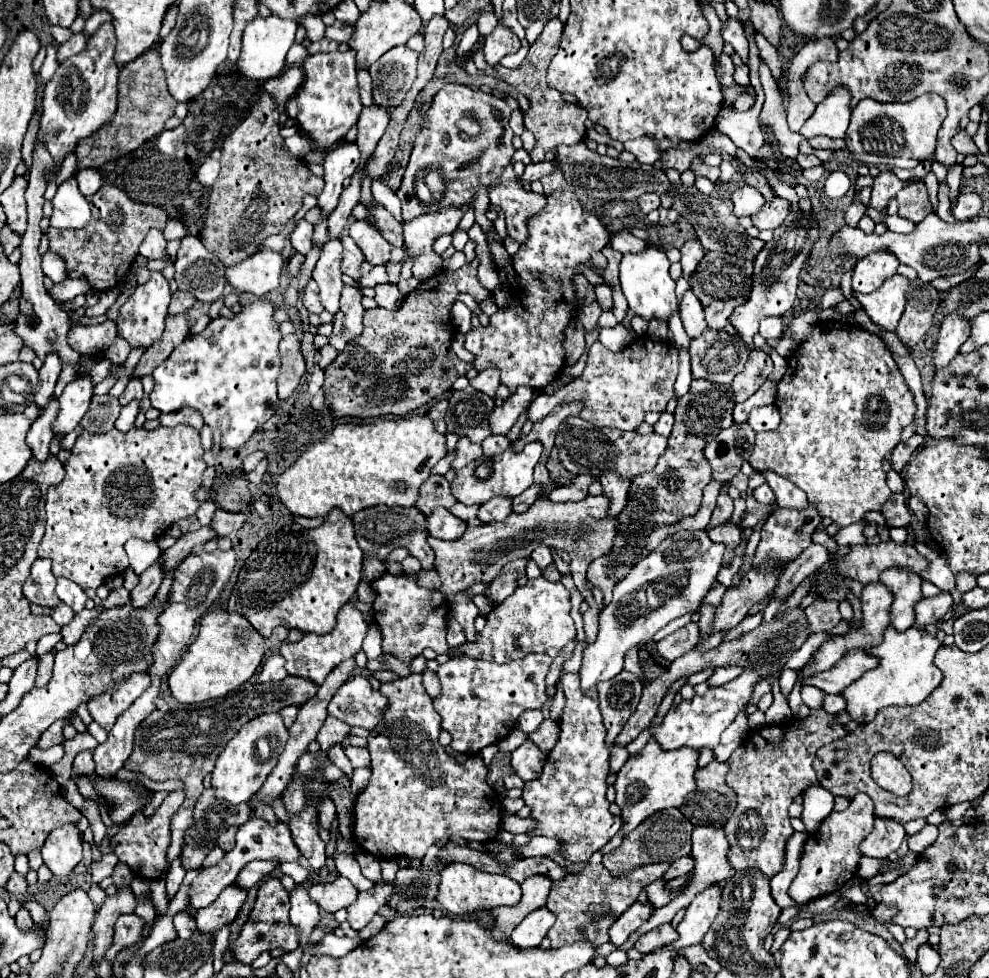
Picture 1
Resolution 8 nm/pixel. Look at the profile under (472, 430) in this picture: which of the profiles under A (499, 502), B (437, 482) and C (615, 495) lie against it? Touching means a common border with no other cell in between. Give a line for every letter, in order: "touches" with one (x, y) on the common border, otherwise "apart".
A: apart
B: apart
C: apart

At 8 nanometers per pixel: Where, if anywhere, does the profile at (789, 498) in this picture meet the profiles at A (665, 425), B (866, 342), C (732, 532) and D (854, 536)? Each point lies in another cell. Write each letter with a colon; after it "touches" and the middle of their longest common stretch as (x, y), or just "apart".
A: apart
B: touches (790, 481)
C: apart
D: apart

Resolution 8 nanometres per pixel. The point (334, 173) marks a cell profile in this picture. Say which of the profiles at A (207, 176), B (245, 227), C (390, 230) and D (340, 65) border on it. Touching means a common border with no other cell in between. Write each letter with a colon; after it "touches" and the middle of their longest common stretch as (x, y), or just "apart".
A: apart
B: touches (323, 186)
C: apart
D: touches (334, 144)

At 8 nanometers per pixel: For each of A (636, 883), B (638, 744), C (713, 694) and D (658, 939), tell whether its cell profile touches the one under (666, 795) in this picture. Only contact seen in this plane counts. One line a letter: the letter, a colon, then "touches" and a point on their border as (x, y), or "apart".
A: apart
B: touches (641, 749)
C: touches (672, 749)
D: apart

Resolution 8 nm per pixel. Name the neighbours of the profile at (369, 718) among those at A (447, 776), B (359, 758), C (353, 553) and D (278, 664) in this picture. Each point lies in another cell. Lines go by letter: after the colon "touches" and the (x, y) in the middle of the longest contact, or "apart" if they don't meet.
A: touches (384, 710)
B: apart
C: apart
D: apart

